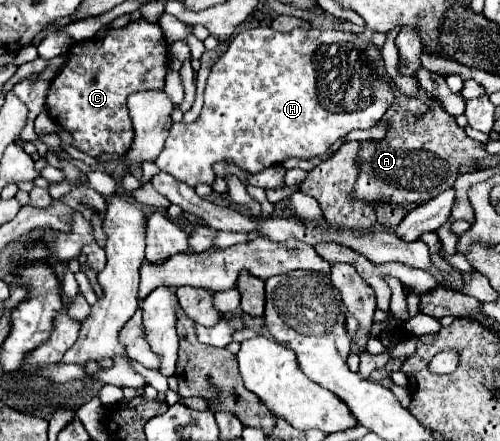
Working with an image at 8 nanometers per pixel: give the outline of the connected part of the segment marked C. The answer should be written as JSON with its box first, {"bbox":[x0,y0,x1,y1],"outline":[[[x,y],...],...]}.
{"bbox":[46,18,168,156],"outline":[[[144,18],[130,22],[122,28],[112,28],[108,32],[108,36],[104,36],[104,38],[76,42],[66,54],[66,64],[60,68],[60,72],[54,76],[54,80],[50,84],[46,110],[52,116],[52,120],[56,120],[64,130],[68,130],[72,134],[72,138],[74,138],[72,144],[78,150],[82,150],[84,154],[98,156],[102,152],[112,152],[112,154],[122,156],[124,152],[130,150],[130,144],[134,138],[134,128],[132,128],[132,120],[128,116],[126,98],[140,90],[164,88],[166,56],[168,56],[168,46],[166,46],[160,26],[150,24]]]}

